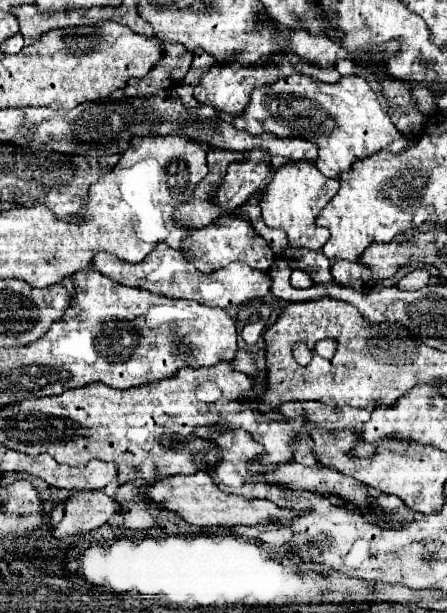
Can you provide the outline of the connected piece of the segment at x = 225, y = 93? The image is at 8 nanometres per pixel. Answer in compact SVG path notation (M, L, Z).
M282 62L278 64L278 70L276 68L242 68L238 64L214 64L210 70L204 72L204 76L200 78L200 84L194 86L194 98L200 102L200 104L210 104L214 106L216 110L220 112L228 112L228 114L242 114L250 102L250 94L254 88L260 88L260 86L266 86L266 84L272 84L276 80L276 72L278 72L278 78L284 78L284 76L290 76L292 72L298 72L298 74L306 74L304 72L304 64L294 64L294 62Z

